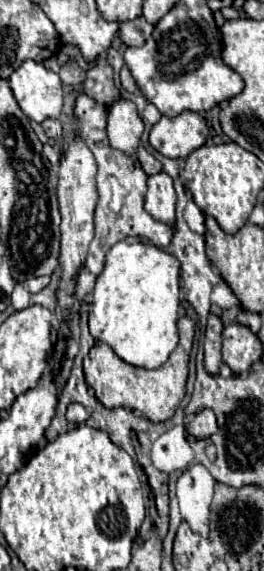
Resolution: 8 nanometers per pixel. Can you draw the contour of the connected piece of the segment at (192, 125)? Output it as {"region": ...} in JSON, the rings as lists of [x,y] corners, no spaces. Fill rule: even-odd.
{"region":[[[184,111],[178,117],[162,117],[150,131],[150,145],[170,159],[186,159],[208,137],[206,119],[200,113]]]}

